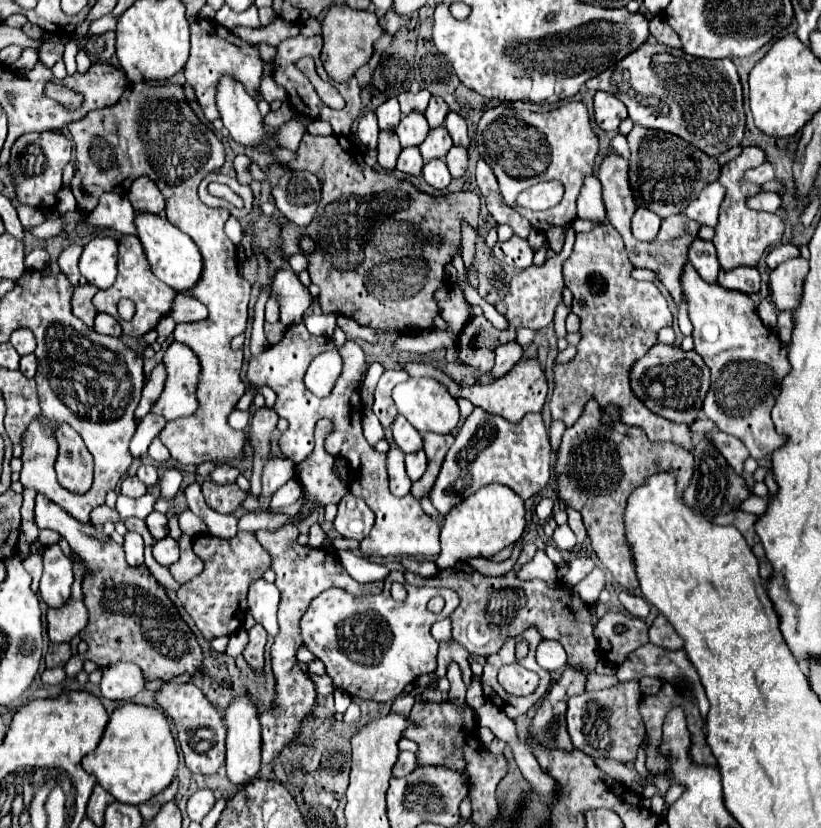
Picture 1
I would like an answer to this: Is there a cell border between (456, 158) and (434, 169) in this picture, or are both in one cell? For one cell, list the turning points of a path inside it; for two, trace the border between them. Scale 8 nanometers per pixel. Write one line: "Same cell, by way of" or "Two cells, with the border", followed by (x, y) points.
Two cells, with the border (444, 159), (444, 161), (447, 163), (452, 178)

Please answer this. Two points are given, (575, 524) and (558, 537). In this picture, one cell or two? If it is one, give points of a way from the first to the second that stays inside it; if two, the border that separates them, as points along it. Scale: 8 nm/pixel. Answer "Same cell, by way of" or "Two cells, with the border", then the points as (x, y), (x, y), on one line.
Two cells, with the border (568, 523), (569, 528), (571, 528), (571, 530), (575, 532), (575, 536), (577, 538), (576, 546), (573, 549), (571, 549), (569, 553)

